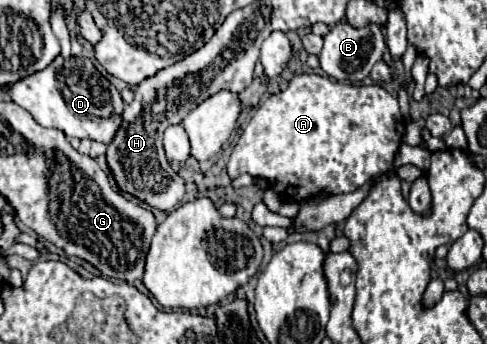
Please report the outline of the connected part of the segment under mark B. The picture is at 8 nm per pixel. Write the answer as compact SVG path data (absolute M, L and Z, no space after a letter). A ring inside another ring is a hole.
M337 23L325 35L325 45L323 51L319 53L321 69L337 81L351 81L351 83L363 81L365 77L369 77L371 67L383 57L385 47L387 45L385 45L383 29L377 23L369 23L365 27L351 27L349 23Z

